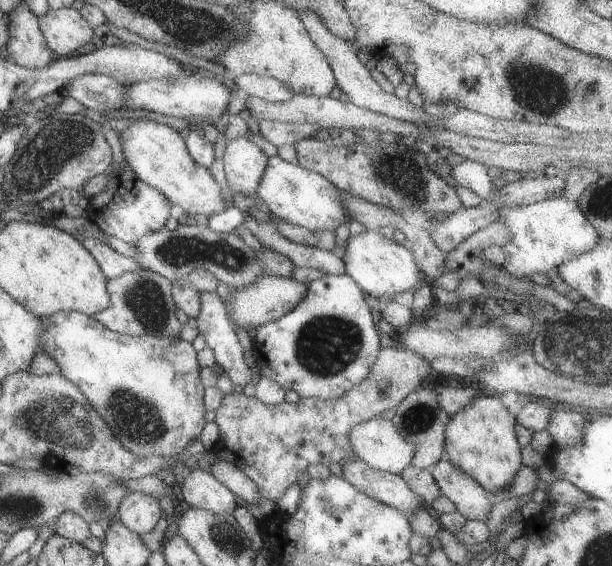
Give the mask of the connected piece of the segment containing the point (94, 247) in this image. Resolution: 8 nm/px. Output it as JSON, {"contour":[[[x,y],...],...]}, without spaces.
{"contour":[[[76,234],[73,237],[93,256],[106,279],[141,268],[133,258],[119,254],[106,243],[82,234]]]}

